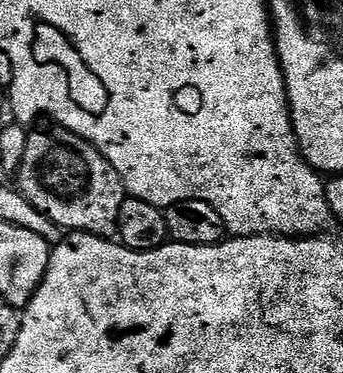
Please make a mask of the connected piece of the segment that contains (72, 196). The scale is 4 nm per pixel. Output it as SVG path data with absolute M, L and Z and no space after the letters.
M57 124L51 130L34 130L28 133L28 148L24 148L24 160L16 175L17 189L24 195L26 202L32 204L48 220L61 226L63 231L91 234L97 238L113 239L118 232L120 208L128 197L122 177L108 164L108 160L91 142L76 136Z

